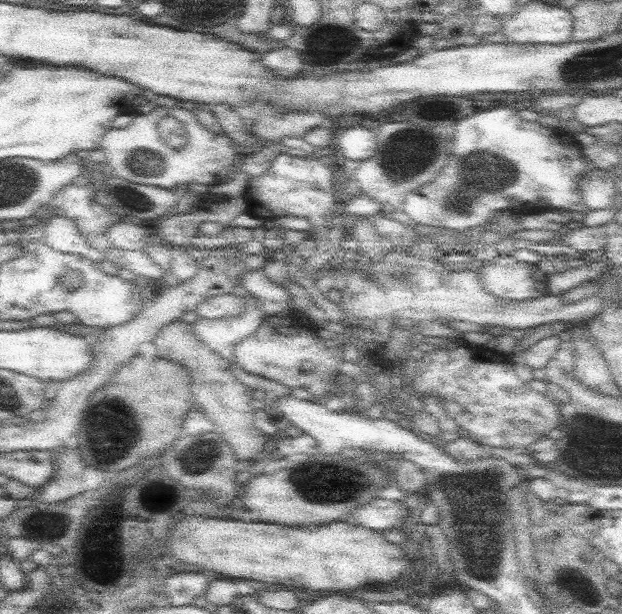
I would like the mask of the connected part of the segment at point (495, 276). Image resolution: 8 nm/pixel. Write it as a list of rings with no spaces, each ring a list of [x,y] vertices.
[[[511,252],[485,261],[479,274],[484,289],[497,298],[524,301],[549,294],[548,275],[539,264],[518,261]]]

